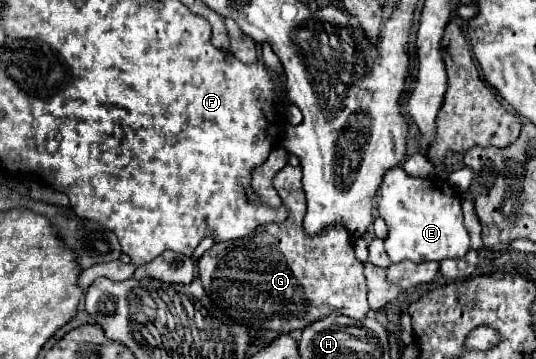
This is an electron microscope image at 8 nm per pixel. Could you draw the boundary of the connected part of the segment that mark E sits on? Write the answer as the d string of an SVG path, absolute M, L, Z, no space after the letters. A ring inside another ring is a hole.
M400 165L386 173L378 193L378 211L388 225L384 249L390 263L404 259L414 263L458 259L470 251L470 237L462 221L462 207L458 191L440 177L412 177Z

